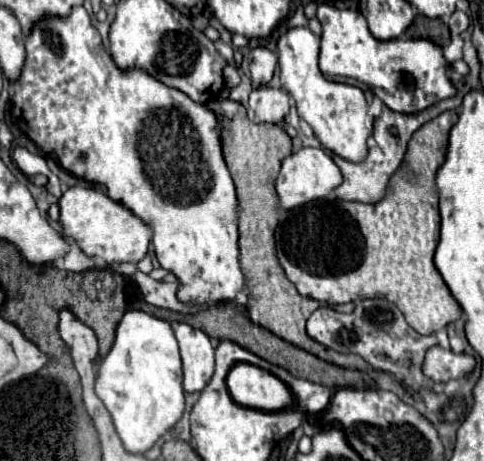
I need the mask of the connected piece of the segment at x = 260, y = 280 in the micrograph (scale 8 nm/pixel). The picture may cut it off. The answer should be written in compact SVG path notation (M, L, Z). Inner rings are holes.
M239 105L237 113L231 119L225 119L225 127L221 129L221 147L223 157L237 187L239 199L239 261L247 287L247 315L253 323L269 329L277 337L313 353L315 357L355 371L365 371L367 361L359 355L343 355L333 349L327 349L313 341L305 331L305 321L309 315L321 305L319 301L301 297L295 285L285 277L283 267L277 261L275 253L275 227L277 227L277 209L279 197L275 193L275 175L281 169L285 157L291 155L291 137L279 127L273 125L273 131L265 125L257 125L249 121L245 107Z

